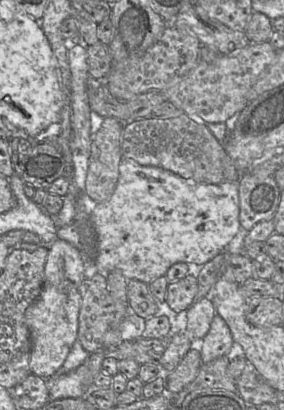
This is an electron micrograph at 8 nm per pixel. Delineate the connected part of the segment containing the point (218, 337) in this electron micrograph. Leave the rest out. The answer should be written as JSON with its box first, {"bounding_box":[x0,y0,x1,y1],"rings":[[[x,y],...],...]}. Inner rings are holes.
{"bounding_box":[195,313,235,364],"rings":[[[217,313],[213,317],[207,334],[195,342],[200,351],[201,364],[209,363],[228,354],[235,354],[234,340],[229,326]]]}

